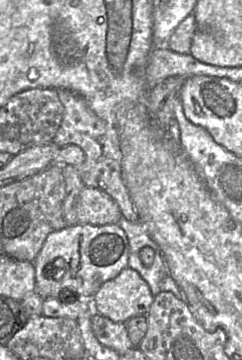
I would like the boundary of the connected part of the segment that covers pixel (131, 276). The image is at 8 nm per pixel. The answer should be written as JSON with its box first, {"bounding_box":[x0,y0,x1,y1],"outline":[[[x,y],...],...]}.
{"bounding_box":[92,267,154,323],"outline":[[[129,267],[103,283],[92,298],[95,313],[108,319],[126,323],[129,319],[146,315],[154,299],[145,280]]]}

